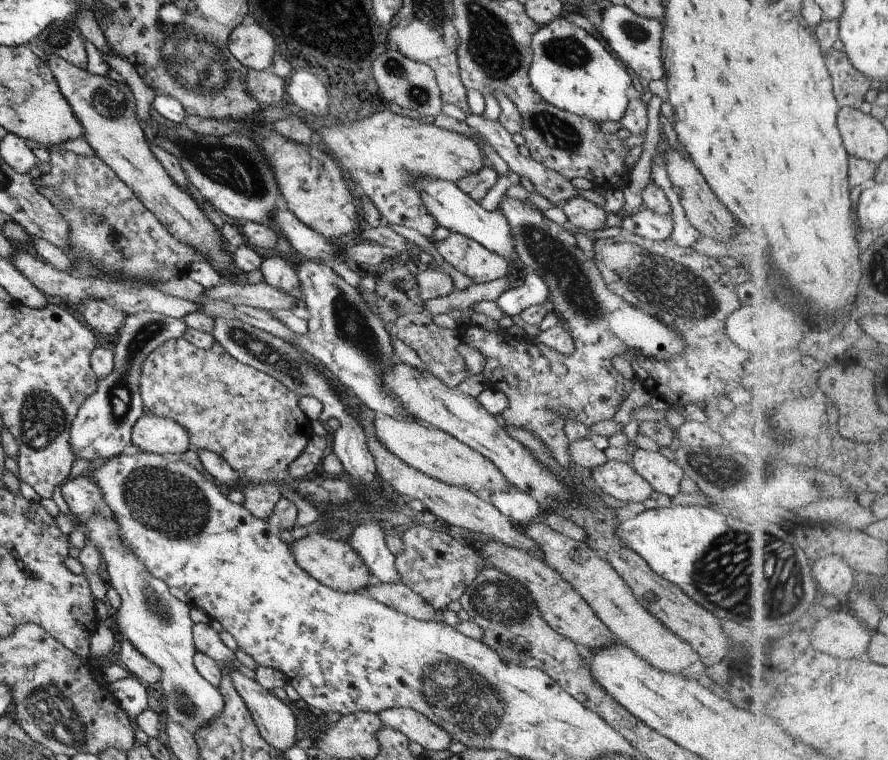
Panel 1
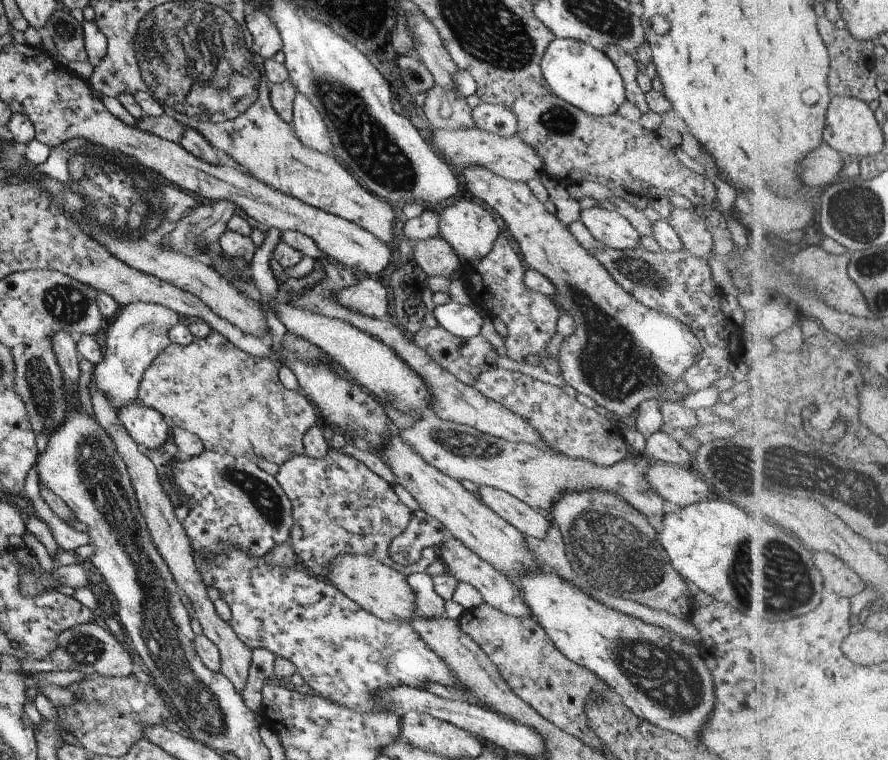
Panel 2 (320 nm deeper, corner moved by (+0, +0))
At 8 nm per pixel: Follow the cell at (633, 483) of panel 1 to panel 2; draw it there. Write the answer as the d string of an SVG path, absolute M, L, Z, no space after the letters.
M653 462L645 470L645 480L663 501L685 507L710 497L710 488L688 466Z

